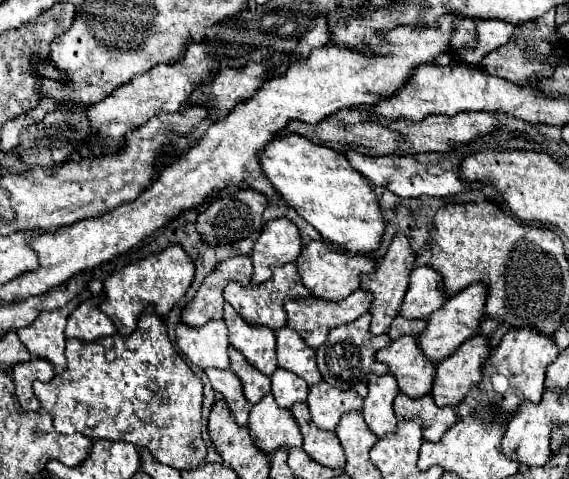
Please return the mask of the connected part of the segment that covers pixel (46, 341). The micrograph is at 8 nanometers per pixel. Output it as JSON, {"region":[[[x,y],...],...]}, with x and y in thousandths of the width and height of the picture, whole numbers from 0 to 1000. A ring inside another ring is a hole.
{"region":[[[148,603],[105,649],[74,653],[53,683],[28,691],[35,712],[46,720],[46,729],[56,741],[63,741],[70,749],[84,749],[98,766],[98,775],[112,775],[116,770],[116,741],[112,741],[116,666],[144,628],[151,628],[158,620],[162,620],[162,612],[155,603]]]}

